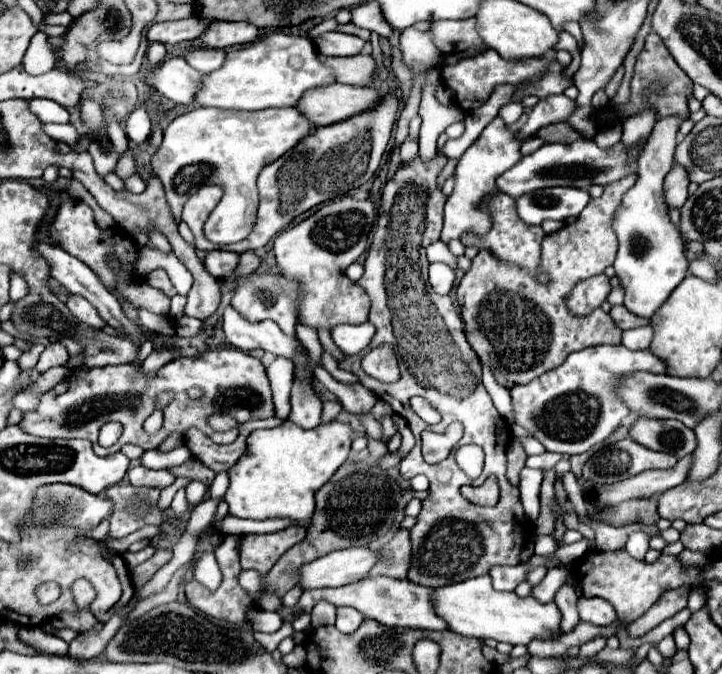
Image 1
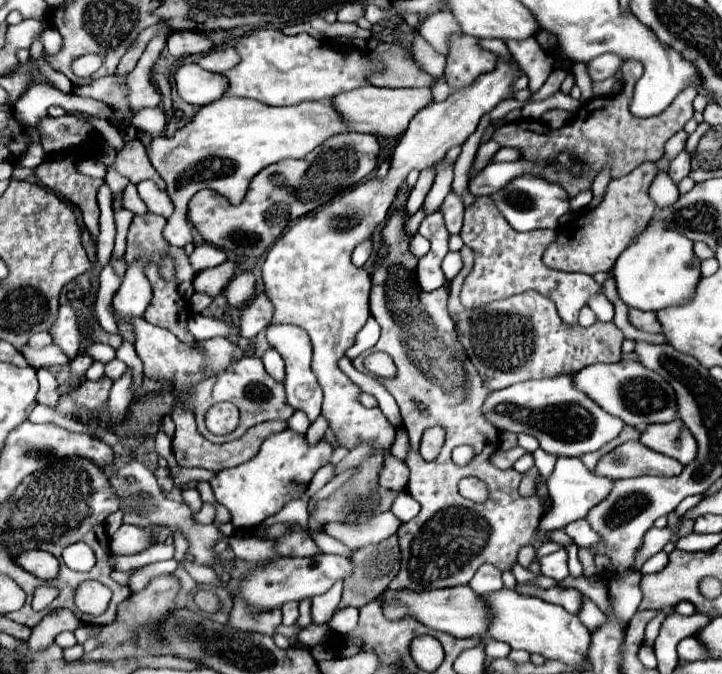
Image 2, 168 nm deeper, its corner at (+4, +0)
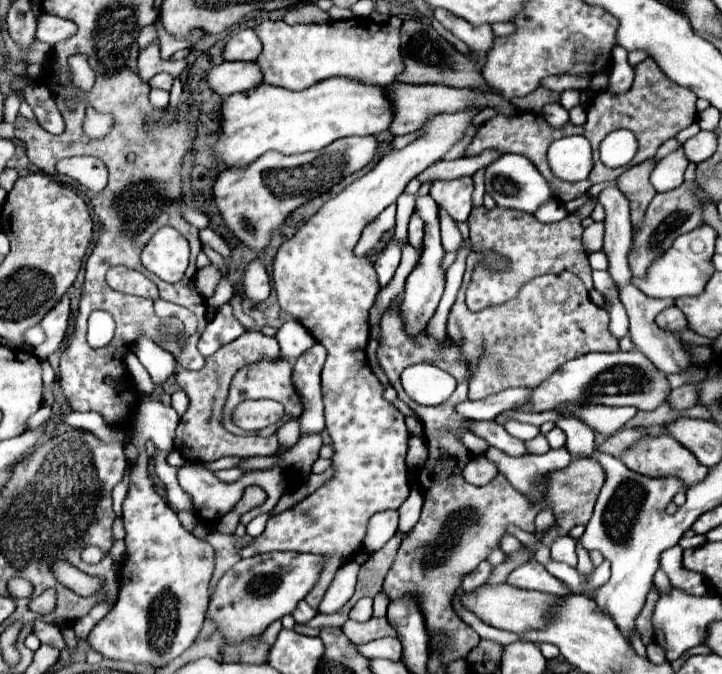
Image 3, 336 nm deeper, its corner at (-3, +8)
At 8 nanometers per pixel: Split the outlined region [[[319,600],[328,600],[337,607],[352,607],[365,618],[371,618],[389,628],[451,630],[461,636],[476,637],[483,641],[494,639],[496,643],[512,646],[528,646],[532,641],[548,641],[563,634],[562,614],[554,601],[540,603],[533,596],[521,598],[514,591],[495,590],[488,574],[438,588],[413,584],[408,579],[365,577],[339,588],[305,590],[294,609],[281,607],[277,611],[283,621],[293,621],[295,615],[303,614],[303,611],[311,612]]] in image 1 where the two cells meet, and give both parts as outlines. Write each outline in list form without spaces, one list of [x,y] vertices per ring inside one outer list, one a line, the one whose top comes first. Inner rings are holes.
[[[488,574],[435,588],[433,602],[438,616],[448,623],[447,630],[461,636],[476,637],[483,641],[494,639],[496,643],[512,646],[528,646],[532,641],[548,641],[563,634],[562,614],[554,601],[540,603],[533,596],[521,598],[514,591],[495,590]]]
[[[387,576],[365,577],[358,582],[339,586],[339,588],[305,590],[294,609],[281,607],[277,611],[283,621],[293,621],[295,615],[303,614],[303,611],[311,612],[319,600],[328,600],[337,607],[352,607],[362,613],[365,618],[371,618],[389,628],[444,631],[447,630],[448,623],[436,612],[433,602],[434,591],[435,588],[413,584],[408,579],[394,579]]]

